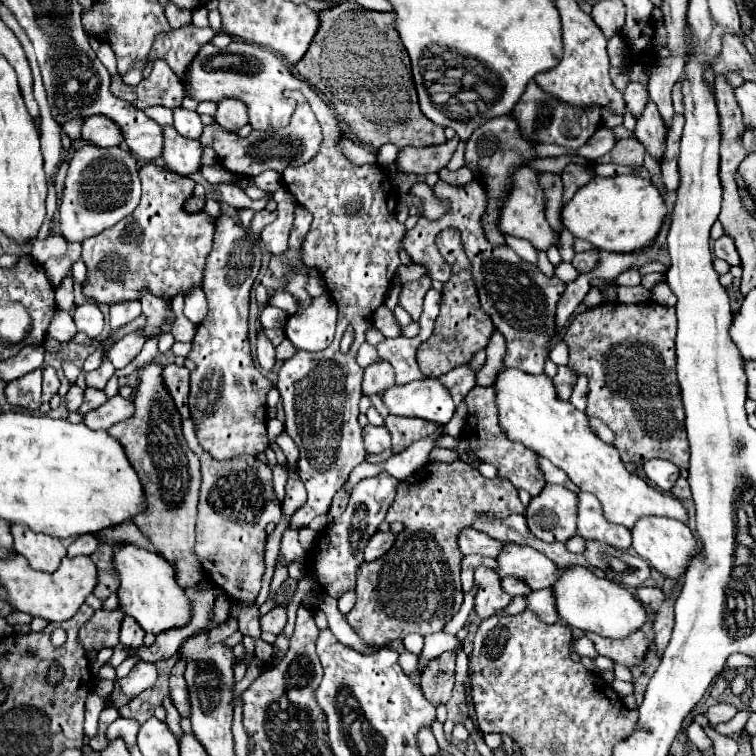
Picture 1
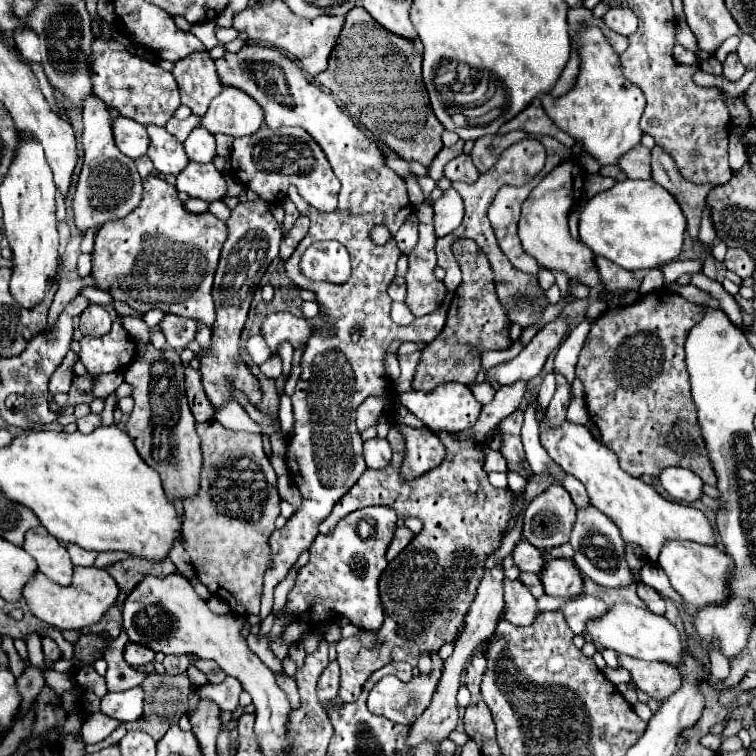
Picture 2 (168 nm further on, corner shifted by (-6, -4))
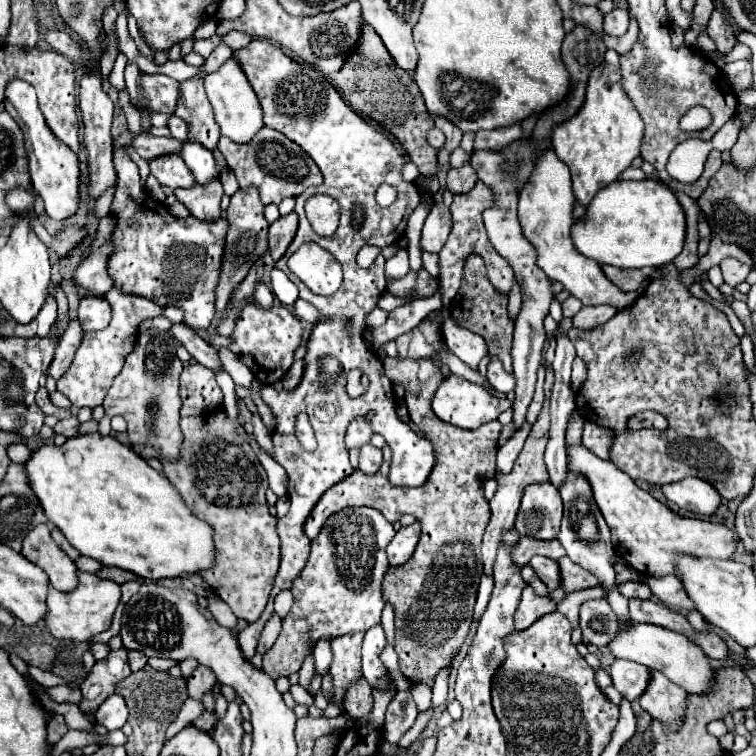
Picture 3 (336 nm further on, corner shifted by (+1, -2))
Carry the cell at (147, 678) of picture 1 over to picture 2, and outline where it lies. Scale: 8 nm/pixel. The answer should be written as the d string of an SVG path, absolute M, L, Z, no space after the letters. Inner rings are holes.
M132 687L120 693L108 693L100 703L100 711L124 723L136 721L142 717L142 699L144 699L142 687Z

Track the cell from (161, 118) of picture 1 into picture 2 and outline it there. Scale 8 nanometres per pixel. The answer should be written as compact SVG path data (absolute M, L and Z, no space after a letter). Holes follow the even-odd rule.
M190 115L190 117L184 119L184 121L178 121L178 119L172 117L172 119L166 123L166 131L172 133L178 141L186 141L188 133L198 125L198 121L200 121L200 117L196 117L196 115Z

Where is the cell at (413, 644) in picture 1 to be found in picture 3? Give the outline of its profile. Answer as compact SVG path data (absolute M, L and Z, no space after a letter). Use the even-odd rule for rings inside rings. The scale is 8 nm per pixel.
M415 681L415 683L411 685L411 695L413 695L419 711L429 709L429 705L431 705L431 687L429 687L429 685L425 685L425 683L421 683L421 681Z

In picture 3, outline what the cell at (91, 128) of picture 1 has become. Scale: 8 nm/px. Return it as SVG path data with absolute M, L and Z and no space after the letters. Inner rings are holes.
M137 133L137 135L133 135L131 145L145 161L151 161L151 159L155 159L159 155L179 153L183 141L177 141L173 137L155 137L151 133Z

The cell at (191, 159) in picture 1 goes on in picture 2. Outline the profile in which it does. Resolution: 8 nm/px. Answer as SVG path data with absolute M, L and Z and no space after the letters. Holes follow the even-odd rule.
M190 163L176 177L176 189L188 193L190 197L204 199L206 203L214 203L226 197L226 181L212 163Z

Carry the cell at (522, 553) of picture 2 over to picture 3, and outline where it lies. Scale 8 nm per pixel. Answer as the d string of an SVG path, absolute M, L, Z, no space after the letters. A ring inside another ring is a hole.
M537 555L529 561L529 565L535 569L537 577L549 587L549 591L559 587L559 565L557 565L557 561Z

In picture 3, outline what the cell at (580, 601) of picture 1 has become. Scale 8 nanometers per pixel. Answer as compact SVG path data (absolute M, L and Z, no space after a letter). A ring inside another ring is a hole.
M621 621L621 629L617 629L617 637L607 645L607 649L621 659L637 661L649 669L661 671L669 681L683 687L687 693L707 693L713 685L713 667L709 665L707 655L685 635L675 633L671 629L637 623L637 621Z

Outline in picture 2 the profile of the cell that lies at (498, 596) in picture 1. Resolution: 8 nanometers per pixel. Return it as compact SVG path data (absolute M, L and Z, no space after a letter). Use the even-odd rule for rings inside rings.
M506 579L504 583L504 599L508 607L508 615L504 615L506 621L514 625L532 625L534 619L542 613L536 605L536 599L532 597L530 589L520 579Z

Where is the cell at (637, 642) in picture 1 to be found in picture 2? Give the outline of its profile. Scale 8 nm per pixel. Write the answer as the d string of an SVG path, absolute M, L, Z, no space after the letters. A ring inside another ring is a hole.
M620 655L620 663L624 669L630 671L636 687L658 703L666 701L672 693L680 689L680 673L668 663L640 661L626 655Z

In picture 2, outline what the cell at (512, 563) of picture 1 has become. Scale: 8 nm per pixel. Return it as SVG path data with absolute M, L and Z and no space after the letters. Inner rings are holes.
M568 559L548 561L542 573L542 583L544 583L546 595L568 599L582 593L582 573L576 567L576 563Z

